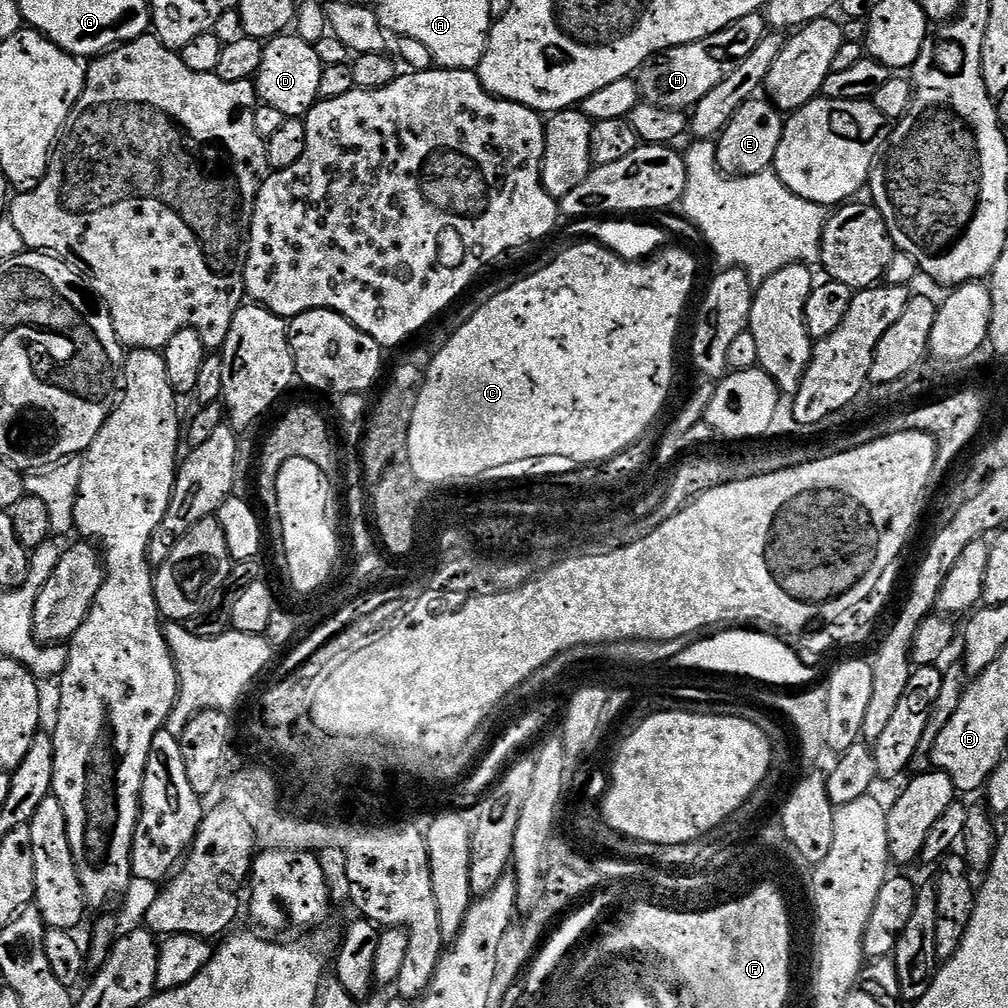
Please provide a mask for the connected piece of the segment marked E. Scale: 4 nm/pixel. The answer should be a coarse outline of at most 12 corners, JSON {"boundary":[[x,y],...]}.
{"boundary":[[768,98],[745,102],[715,141],[725,176],[776,163],[785,117]]}

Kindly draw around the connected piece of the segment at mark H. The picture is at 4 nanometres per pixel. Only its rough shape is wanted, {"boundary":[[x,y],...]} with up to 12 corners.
{"boundary":[[760,12],[651,56],[641,101],[675,112],[706,98],[766,35]]}

